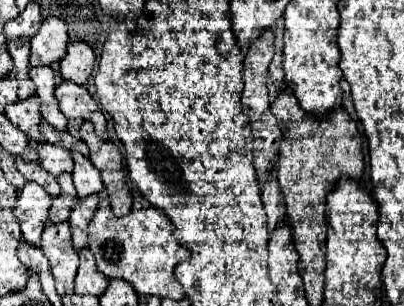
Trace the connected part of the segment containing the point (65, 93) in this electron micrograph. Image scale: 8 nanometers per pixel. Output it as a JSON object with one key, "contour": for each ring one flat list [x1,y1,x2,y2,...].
{"contour":[[62,80,60,84,56,84,56,98,66,118,90,120,96,128,96,134,100,138,106,138,106,118,98,102,86,90,86,86,78,86,70,80]]}

